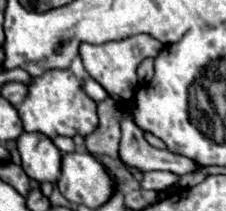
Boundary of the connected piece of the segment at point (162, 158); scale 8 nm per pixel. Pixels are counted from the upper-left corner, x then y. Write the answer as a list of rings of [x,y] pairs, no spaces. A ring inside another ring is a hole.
[[[128,111],[122,113],[122,139],[118,147],[120,161],[126,167],[140,169],[140,171],[172,171],[176,175],[184,175],[196,171],[198,165],[188,157],[176,155],[172,151],[154,149],[146,139],[144,133],[136,127],[132,115]]]

